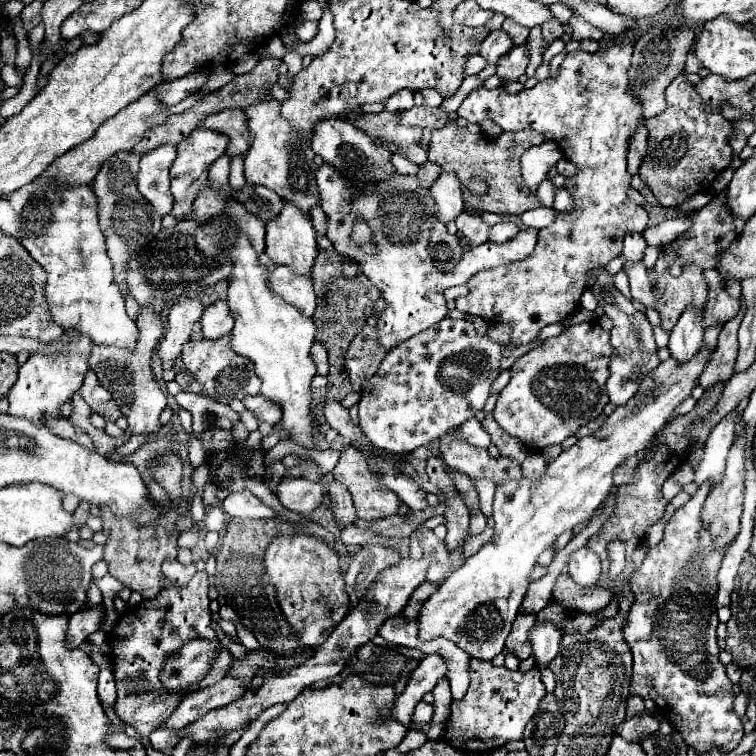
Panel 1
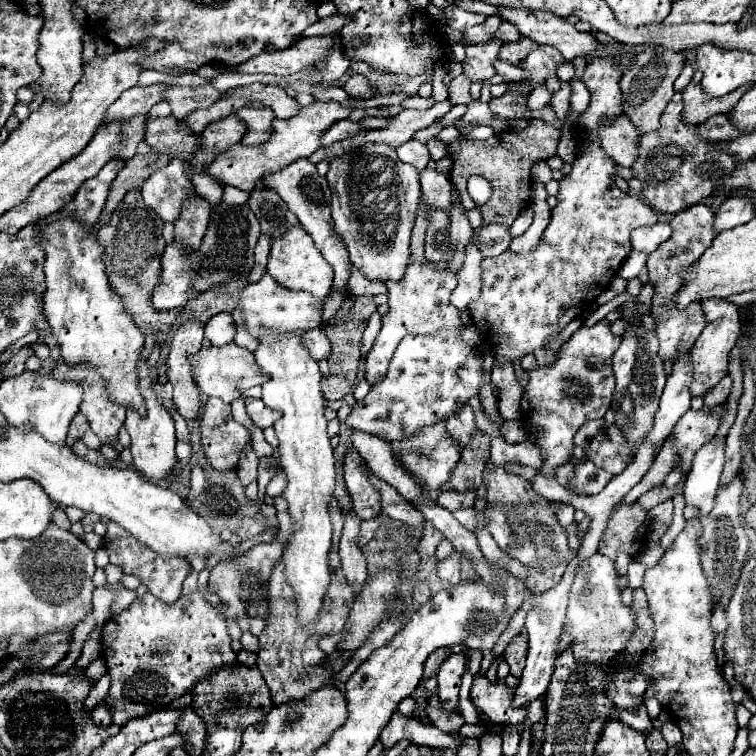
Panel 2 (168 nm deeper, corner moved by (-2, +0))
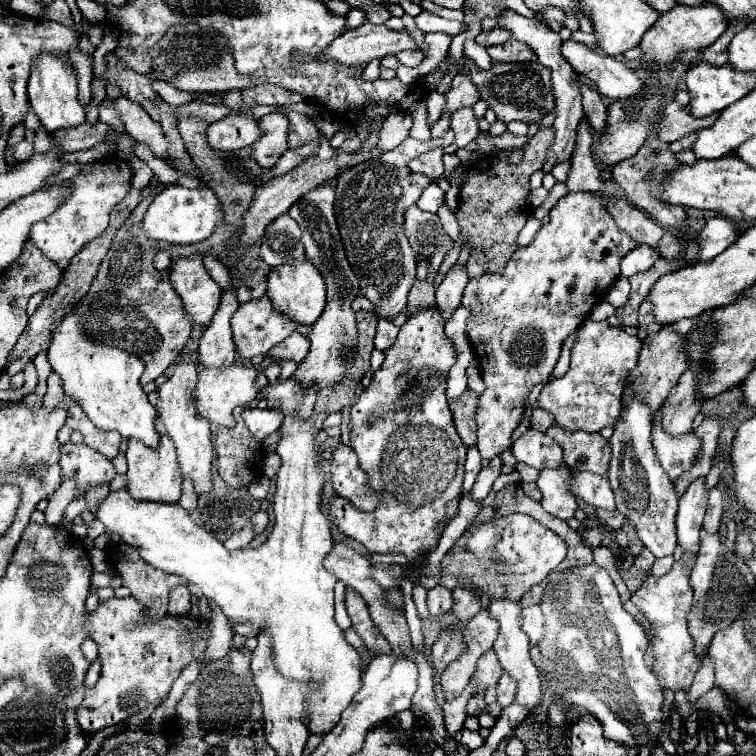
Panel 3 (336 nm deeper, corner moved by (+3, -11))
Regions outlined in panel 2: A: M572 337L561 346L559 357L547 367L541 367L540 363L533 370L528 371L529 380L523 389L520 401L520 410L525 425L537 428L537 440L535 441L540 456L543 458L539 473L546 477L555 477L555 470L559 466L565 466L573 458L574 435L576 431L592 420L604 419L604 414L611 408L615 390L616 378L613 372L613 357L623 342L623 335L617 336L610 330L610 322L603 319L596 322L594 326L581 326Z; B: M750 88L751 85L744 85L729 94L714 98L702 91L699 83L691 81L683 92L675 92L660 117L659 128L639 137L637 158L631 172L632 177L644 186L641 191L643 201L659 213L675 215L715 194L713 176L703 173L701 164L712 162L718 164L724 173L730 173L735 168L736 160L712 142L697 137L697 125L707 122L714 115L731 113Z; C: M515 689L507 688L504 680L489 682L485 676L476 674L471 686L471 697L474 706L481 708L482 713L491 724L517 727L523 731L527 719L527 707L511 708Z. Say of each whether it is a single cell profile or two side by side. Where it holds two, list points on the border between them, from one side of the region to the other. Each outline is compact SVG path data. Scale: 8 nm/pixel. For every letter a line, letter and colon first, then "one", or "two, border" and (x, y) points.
A: one
B: two, border (681, 92), (683, 101), (681, 118), (688, 123), (696, 125)
C: one

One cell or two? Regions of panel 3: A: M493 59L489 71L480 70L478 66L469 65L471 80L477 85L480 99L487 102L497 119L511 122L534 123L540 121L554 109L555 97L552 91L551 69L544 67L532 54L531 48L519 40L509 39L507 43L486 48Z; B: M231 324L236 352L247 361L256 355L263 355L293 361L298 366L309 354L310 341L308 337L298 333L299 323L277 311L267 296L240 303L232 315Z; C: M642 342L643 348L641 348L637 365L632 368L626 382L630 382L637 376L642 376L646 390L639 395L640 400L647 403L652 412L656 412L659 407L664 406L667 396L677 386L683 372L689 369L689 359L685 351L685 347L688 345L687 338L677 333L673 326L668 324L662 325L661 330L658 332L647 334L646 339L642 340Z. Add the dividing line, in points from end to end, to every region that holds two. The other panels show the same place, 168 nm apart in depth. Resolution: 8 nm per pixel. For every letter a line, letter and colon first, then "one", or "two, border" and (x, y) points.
A: two, border (536, 60), (527, 62), (495, 62), (493, 64)
B: two, border (296, 331), (294, 330), (276, 344), (267, 353), (268, 355)
C: one

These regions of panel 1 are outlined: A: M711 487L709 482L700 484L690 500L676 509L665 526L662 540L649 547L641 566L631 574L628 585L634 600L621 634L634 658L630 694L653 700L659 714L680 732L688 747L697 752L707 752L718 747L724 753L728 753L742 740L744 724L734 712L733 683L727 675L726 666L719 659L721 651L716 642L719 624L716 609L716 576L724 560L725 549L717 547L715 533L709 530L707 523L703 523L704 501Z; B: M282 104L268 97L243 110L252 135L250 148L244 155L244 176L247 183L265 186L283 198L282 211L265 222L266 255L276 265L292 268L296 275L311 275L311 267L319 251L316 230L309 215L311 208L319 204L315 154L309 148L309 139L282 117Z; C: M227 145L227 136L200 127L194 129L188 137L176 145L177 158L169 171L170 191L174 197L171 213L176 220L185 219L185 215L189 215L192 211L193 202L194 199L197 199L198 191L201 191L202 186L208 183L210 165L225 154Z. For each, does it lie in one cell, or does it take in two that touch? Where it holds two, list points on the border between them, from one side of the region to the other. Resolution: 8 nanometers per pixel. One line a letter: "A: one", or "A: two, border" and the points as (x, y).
A: one
B: two, border (283, 199), (289, 200), (308, 215)
C: one

